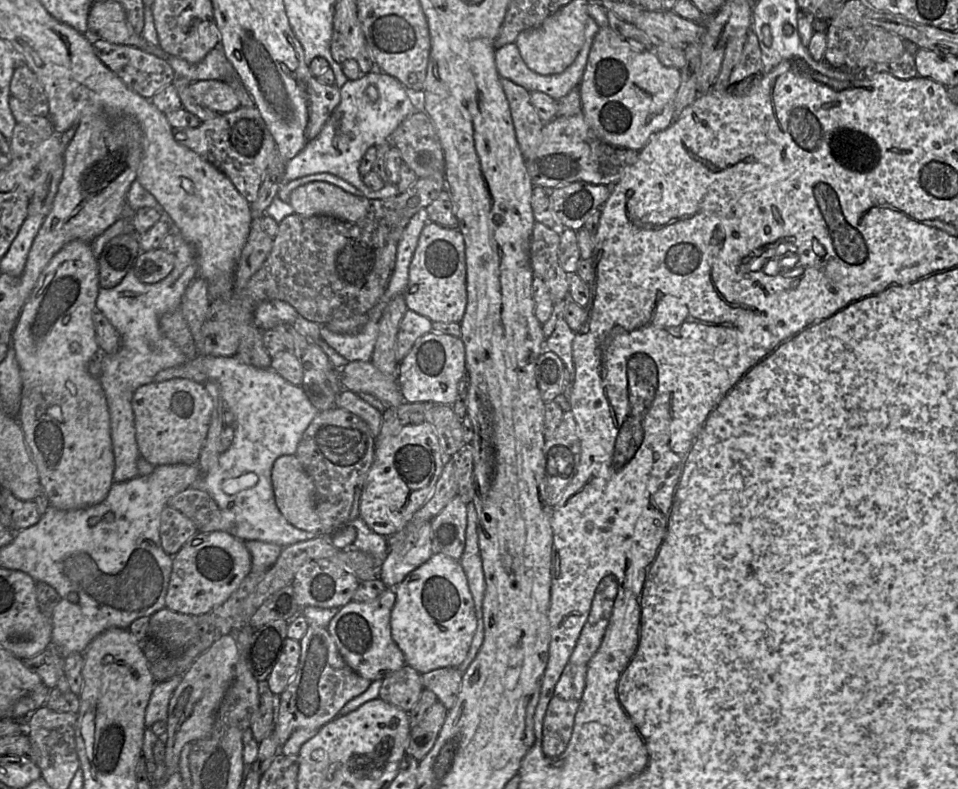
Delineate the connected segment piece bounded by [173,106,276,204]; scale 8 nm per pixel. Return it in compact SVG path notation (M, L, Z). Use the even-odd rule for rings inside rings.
M256 106L221 113L195 128L173 128L173 135L180 145L194 151L224 173L250 204L257 200L264 172L272 155L276 154L276 144Z

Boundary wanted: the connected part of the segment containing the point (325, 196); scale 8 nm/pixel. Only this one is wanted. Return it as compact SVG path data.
M312 181L294 189L288 203L300 216L330 216L348 222L358 222L369 211L370 200L352 195L338 186Z

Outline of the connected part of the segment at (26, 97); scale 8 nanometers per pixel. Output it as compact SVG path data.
M26 64L15 67L10 92L33 114L48 117L49 104L44 88L36 74Z

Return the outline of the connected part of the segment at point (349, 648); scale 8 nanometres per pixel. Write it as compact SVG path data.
M387 588L371 602L350 601L339 609L326 629L346 664L372 682L383 680L406 665L403 652L391 636L390 616L395 601L393 588Z

